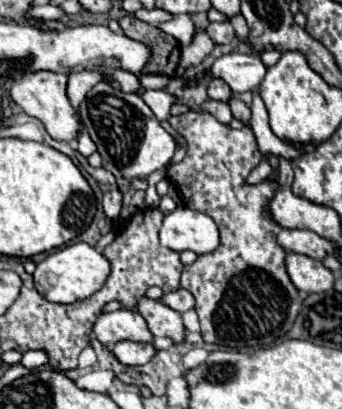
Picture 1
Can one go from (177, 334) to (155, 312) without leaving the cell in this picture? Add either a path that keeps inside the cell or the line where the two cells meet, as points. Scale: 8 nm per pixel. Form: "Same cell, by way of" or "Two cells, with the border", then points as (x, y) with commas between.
Same cell, by way of (175, 322)

